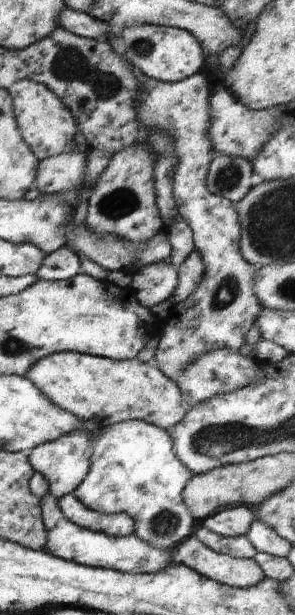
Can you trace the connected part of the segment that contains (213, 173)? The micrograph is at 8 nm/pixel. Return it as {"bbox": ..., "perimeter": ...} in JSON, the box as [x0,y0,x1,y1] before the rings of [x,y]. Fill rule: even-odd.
{"bbox":[206,154,264,202],"perimeter":[[[216,154],[206,174],[209,192],[239,202],[250,188],[263,184],[264,180],[253,170],[250,160],[227,154]]]}

